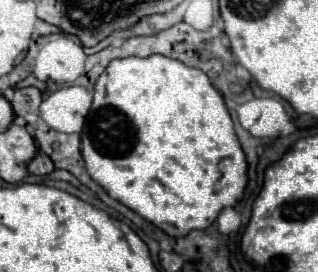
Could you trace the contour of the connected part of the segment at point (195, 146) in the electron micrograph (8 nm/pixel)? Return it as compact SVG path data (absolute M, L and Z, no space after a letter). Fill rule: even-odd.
M149 56L149 58L123 58L123 60L113 60L105 72L99 76L97 84L95 84L95 92L93 92L93 108L87 114L87 122L85 128L81 132L81 144L83 144L83 160L85 160L85 168L89 172L89 176L101 184L107 194L115 200L119 200L121 204L125 204L127 208L131 208L133 212L137 212L139 216L143 216L145 220L149 220L151 224L155 224L157 228L161 228L165 234L169 234L171 238L183 238L187 236L191 230L205 230L209 228L219 212L223 208L231 208L235 206L241 198L243 198L243 190L247 186L247 160L245 160L245 152L235 136L233 130L233 120L231 114L225 106L225 100L221 96L221 92L211 84L211 80L207 78L205 72L201 72L199 68L189 68L179 60L173 58L165 58L165 56Z

